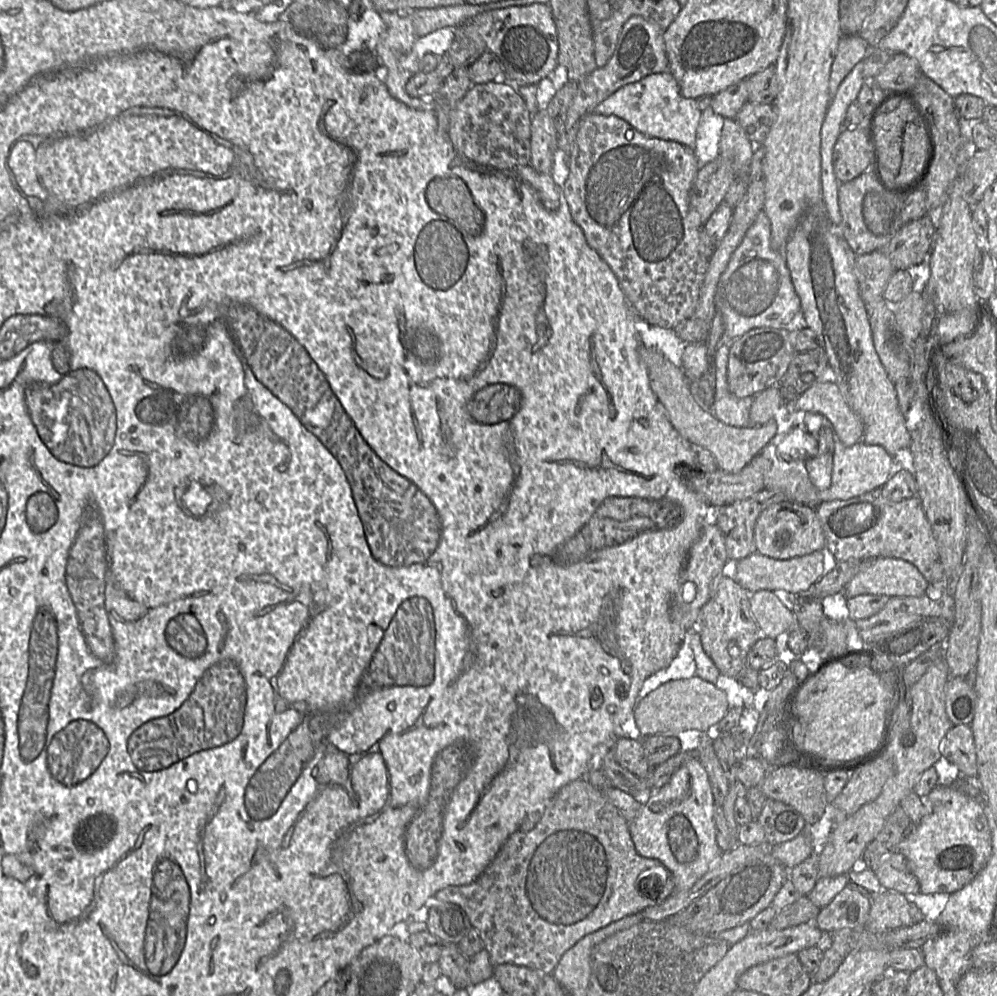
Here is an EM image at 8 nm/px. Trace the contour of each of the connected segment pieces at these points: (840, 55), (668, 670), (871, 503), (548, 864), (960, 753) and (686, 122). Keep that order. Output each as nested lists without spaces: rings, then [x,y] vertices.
[[[859,34],[841,37],[831,66],[829,80],[830,101],[835,96],[844,78],[858,62],[866,57],[869,47],[867,41]]]
[[[684,634],[678,653],[667,667],[650,675],[644,681],[638,694],[638,700],[670,680],[687,679],[696,675],[696,663],[689,637],[689,634]]]
[[[876,488],[847,500],[825,501],[813,507],[820,520],[826,548],[838,561],[899,558],[913,564],[929,583],[943,579],[936,540],[918,496],[890,502]]]
[[[577,779],[564,785],[545,805],[543,815],[537,825],[528,832],[517,830],[512,833],[501,847],[492,862],[485,868],[479,877],[472,883],[463,886],[447,886],[440,889],[434,895],[439,902],[449,902],[459,905],[467,914],[471,925],[476,928],[488,951],[493,966],[500,964],[514,964],[524,966],[540,972],[541,974],[552,974],[563,954],[574,946],[585,935],[593,933],[609,924],[618,921],[628,915],[642,912],[646,907],[662,903],[674,890],[673,876],[664,886],[661,893],[655,898],[643,898],[637,889],[637,879],[643,872],[663,866],[663,864],[652,858],[640,856],[632,841],[629,824],[620,814],[617,808],[605,797],[604,793],[591,785],[586,779]]]
[[[952,725],[939,745],[941,756],[956,765],[962,774],[978,778],[974,736],[969,725]]]
[[[670,72],[650,74],[622,86],[597,104],[594,113],[616,116],[647,136],[676,141],[693,149],[701,117],[696,98],[684,97]]]

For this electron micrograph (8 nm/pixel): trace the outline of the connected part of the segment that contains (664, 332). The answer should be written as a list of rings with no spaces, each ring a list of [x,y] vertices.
[[[641,317],[636,318],[635,328],[640,335],[642,345],[655,348],[675,366],[681,368],[681,357],[688,342],[679,338],[673,329],[651,325]]]

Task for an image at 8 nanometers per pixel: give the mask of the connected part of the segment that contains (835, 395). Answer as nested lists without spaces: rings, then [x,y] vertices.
[[[832,381],[817,382],[794,402],[788,403],[790,412],[803,410],[824,416],[845,446],[863,439],[864,424],[843,398],[837,384]]]

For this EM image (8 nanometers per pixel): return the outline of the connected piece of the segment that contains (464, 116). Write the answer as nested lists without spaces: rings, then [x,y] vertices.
[[[505,80],[473,84],[449,115],[448,135],[462,157],[479,165],[514,169],[530,164],[532,116],[517,87]]]

